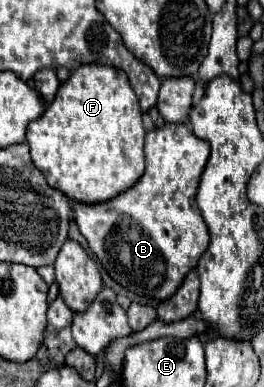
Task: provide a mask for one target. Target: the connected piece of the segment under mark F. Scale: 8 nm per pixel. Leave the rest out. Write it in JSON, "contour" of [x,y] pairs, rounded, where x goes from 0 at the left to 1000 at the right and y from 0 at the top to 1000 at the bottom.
{"contour":[[[398,165],[299,171],[254,212],[231,217],[208,258],[170,279],[163,300],[102,326],[102,372],[117,377],[125,424],[170,450],[178,475],[231,491],[277,522],[352,527],[405,522],[458,496],[489,491],[549,439],[542,403],[549,331],[534,310],[534,279],[473,186]]]}

